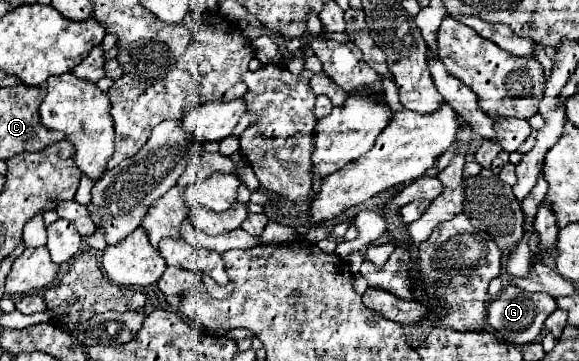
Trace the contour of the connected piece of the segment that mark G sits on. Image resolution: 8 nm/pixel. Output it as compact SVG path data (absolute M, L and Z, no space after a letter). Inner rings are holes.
M508 285L502 289L502 293L490 303L488 307L488 325L500 333L504 341L514 341L514 343L530 343L536 341L546 317L556 309L556 301L550 299L544 293L526 293L524 289L518 289L516 285Z

